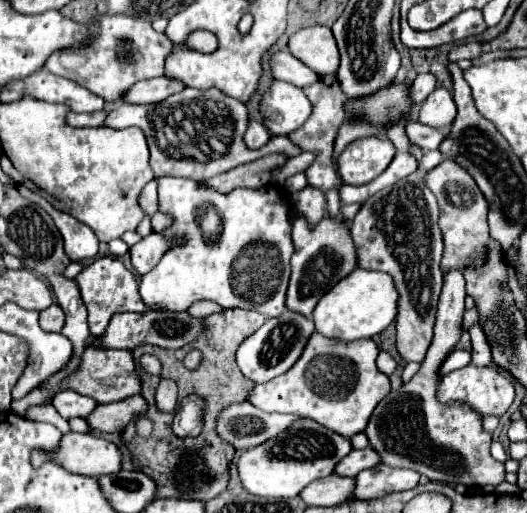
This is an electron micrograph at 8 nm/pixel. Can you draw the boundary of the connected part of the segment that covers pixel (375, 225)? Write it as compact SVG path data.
M420 174L398 180L362 204L350 226L350 234L356 246L358 266L390 274L400 294L396 316L396 346L400 356L404 362L422 362L432 342L436 304L442 290L442 232L438 228L434 194L424 186Z

